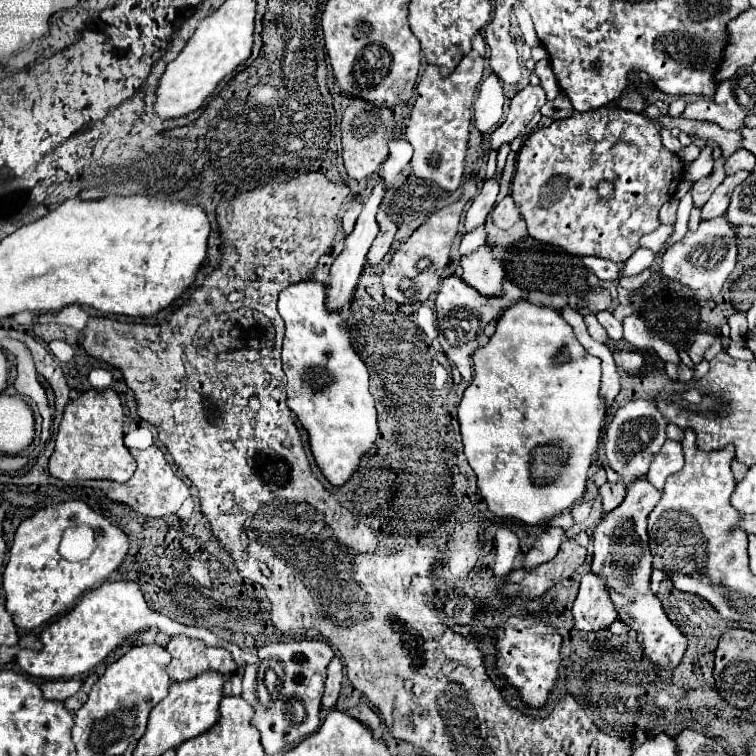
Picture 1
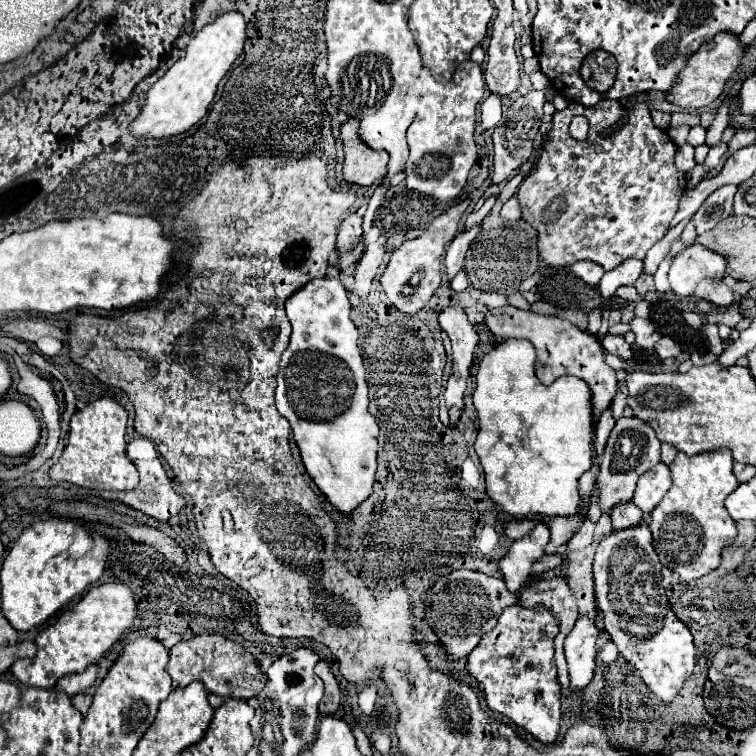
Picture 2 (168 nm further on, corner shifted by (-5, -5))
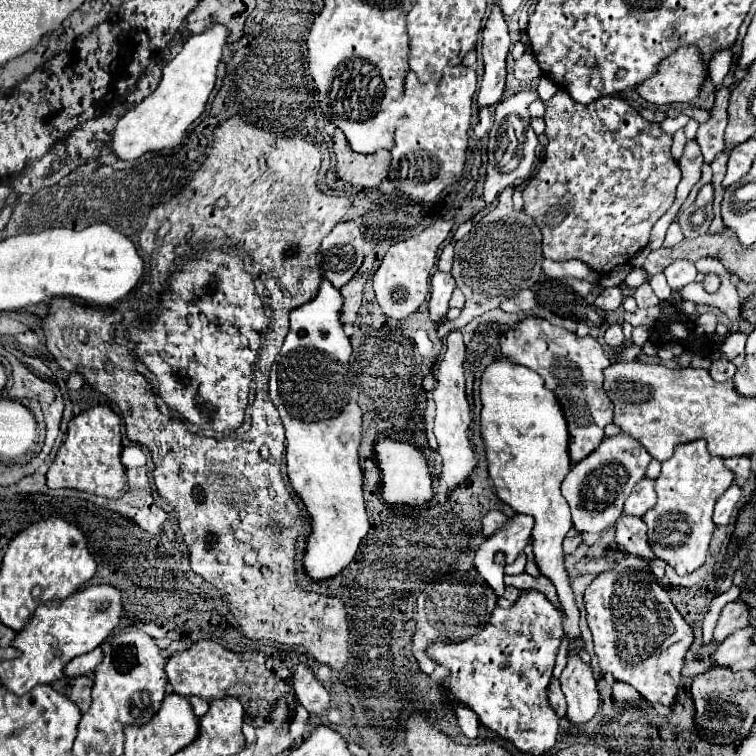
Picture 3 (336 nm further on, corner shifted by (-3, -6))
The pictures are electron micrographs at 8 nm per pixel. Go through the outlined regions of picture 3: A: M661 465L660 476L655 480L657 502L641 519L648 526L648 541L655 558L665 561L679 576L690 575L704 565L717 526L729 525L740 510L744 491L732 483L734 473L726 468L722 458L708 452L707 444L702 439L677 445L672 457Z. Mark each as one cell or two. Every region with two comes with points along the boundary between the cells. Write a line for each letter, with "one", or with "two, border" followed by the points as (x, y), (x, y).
A: two, border (733, 484), (715, 501), (712, 519), (716, 526)

